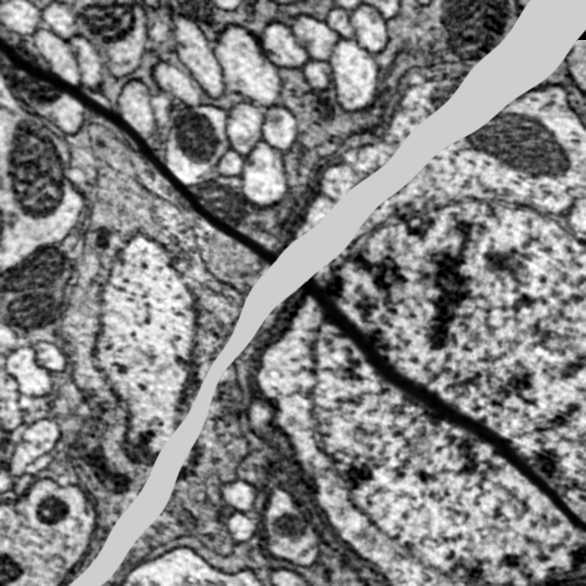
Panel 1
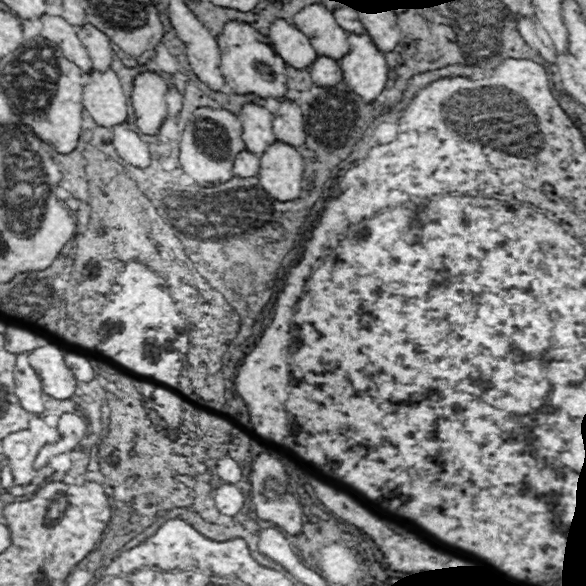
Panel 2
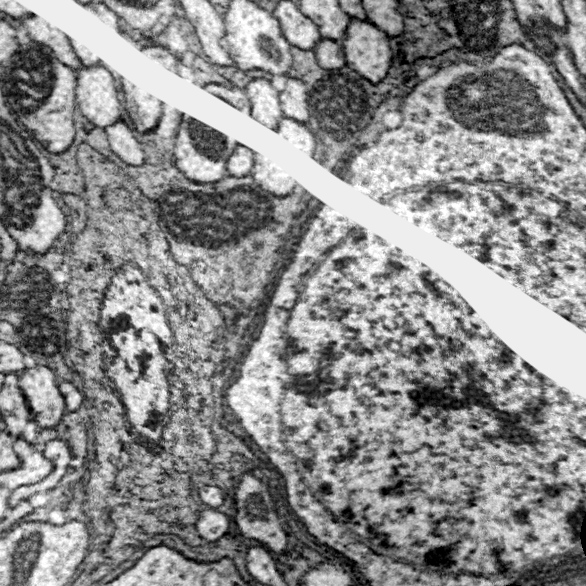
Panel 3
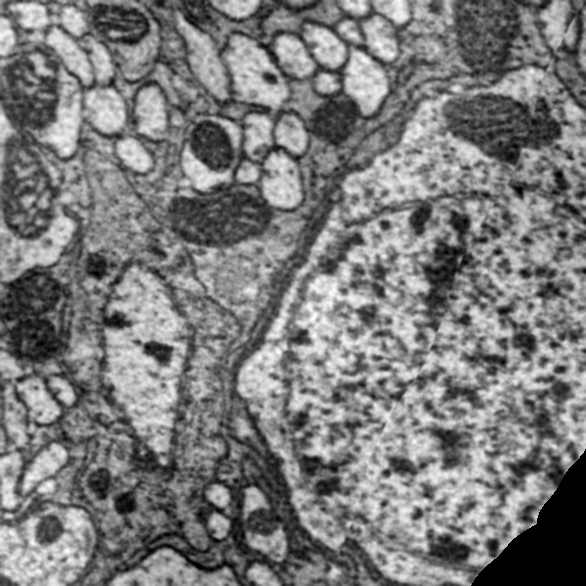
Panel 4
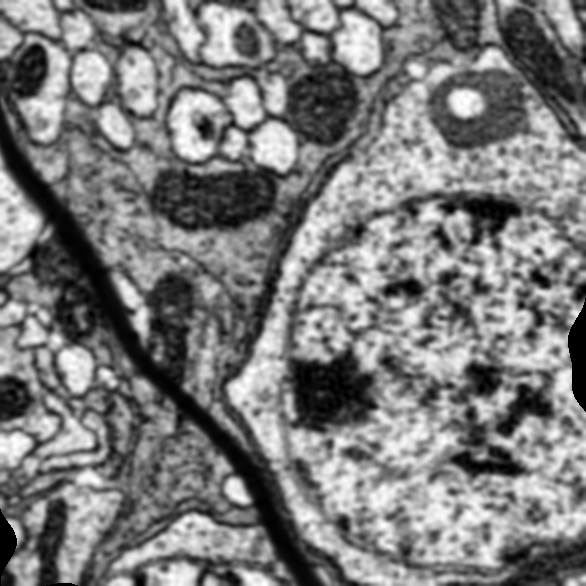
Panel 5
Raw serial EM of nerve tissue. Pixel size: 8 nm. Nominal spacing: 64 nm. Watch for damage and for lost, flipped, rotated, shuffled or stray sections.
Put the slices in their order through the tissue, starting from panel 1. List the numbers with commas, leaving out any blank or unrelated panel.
1, 4, 2, 3, 5

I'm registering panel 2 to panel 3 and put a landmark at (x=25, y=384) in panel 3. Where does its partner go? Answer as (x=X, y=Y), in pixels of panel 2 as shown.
(x=38, y=360)

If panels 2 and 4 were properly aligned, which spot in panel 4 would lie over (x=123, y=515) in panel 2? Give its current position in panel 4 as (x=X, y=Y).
(x=112, y=538)

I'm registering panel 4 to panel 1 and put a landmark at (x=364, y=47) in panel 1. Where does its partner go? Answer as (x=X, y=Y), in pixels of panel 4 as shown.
(x=376, y=64)

